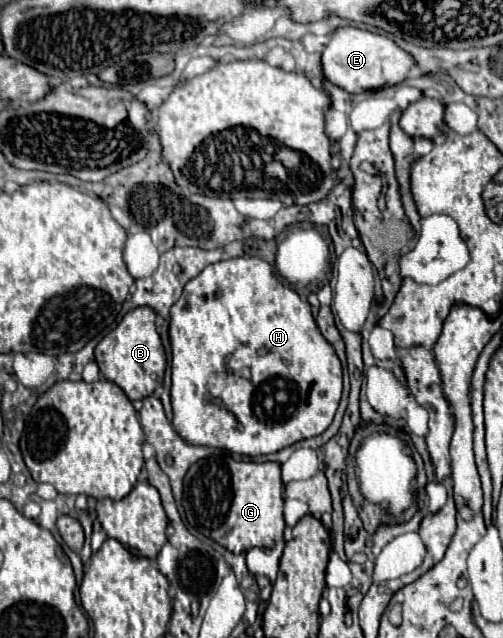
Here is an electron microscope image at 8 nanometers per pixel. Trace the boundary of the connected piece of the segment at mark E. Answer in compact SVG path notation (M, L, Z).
M338 27L332 31L330 41L322 51L322 73L332 85L348 91L348 93L364 93L376 91L384 85L398 85L406 79L414 59L400 49L392 39L370 33L358 27Z

